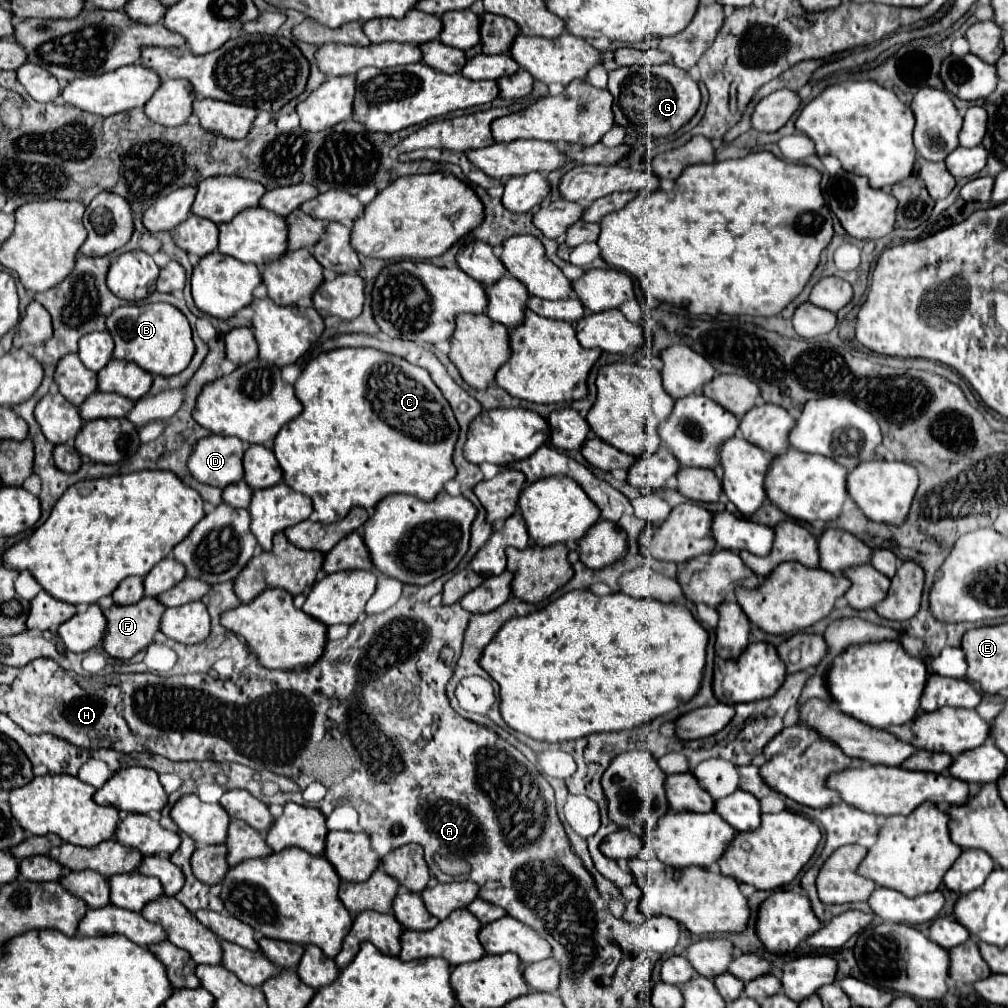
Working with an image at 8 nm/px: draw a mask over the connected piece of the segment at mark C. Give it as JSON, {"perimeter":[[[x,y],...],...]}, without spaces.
{"perimeter":[[[335,348],[335,350],[329,350],[329,352],[321,352],[319,356],[315,356],[307,362],[307,366],[303,368],[301,376],[295,382],[295,396],[303,404],[303,412],[279,430],[279,434],[275,436],[273,454],[275,454],[275,458],[277,458],[277,462],[283,470],[285,484],[313,500],[313,510],[315,510],[319,522],[327,522],[327,524],[339,522],[339,518],[347,516],[347,512],[353,506],[363,506],[371,512],[373,506],[381,498],[385,498],[393,492],[411,494],[411,496],[417,496],[419,500],[431,500],[431,498],[435,498],[435,494],[439,494],[443,490],[443,484],[455,476],[455,466],[451,462],[451,454],[453,454],[453,446],[455,446],[459,426],[457,426],[457,420],[453,416],[449,402],[443,398],[441,390],[433,384],[427,370],[413,366],[399,356],[393,356],[393,354],[375,350],[375,348]]]}

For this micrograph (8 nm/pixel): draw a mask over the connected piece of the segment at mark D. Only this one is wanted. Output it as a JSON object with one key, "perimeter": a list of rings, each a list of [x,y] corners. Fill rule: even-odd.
{"perimeter":[[[209,434],[195,444],[187,466],[195,480],[209,486],[225,488],[231,482],[243,480],[241,460],[241,440]]]}

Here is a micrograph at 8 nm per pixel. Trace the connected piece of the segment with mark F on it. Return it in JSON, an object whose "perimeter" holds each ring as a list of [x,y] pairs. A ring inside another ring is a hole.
{"perimeter":[[[141,598],[137,604],[131,606],[117,606],[113,604],[111,608],[103,610],[103,616],[107,618],[107,632],[103,636],[101,648],[119,660],[129,660],[135,652],[147,648],[153,642],[153,634],[159,630],[159,618],[163,614],[165,606],[159,606],[155,598]]]}

